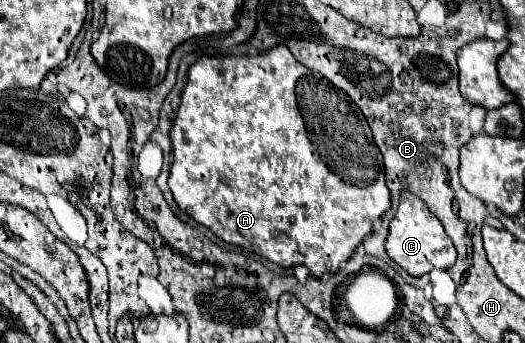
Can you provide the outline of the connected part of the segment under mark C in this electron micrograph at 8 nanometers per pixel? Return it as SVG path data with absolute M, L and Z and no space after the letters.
M401 192L401 202L397 208L395 218L389 224L389 236L385 240L385 250L389 258L399 264L411 276L429 274L433 268L447 270L457 260L457 250L451 238L445 234L443 224L437 222L437 216L429 212L425 202L409 192Z

